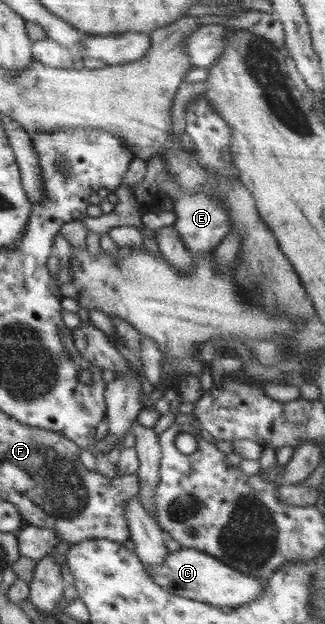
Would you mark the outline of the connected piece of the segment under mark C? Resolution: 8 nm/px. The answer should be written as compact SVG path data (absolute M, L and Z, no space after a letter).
M179 549L170 552L161 564L144 564L154 583L183 598L206 602L221 607L239 607L255 600L264 591L265 583L259 577L243 574L221 559L197 549Z

